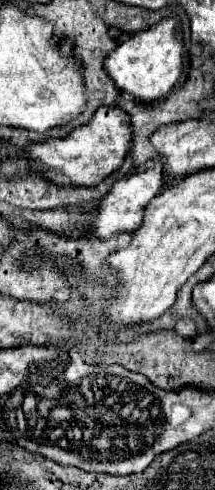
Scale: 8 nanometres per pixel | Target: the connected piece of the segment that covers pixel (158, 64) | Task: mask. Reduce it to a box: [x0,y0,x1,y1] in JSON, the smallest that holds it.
[106,16,184,102]

